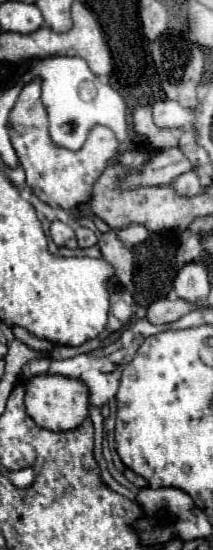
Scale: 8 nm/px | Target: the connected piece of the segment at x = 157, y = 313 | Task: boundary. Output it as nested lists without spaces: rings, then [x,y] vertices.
[[[157,299],[151,303],[151,307],[147,309],[147,319],[153,325],[163,325],[163,323],[171,323],[177,321],[179,317],[183,317],[187,311],[195,309],[197,305],[189,305],[189,301],[181,301],[181,299]]]

